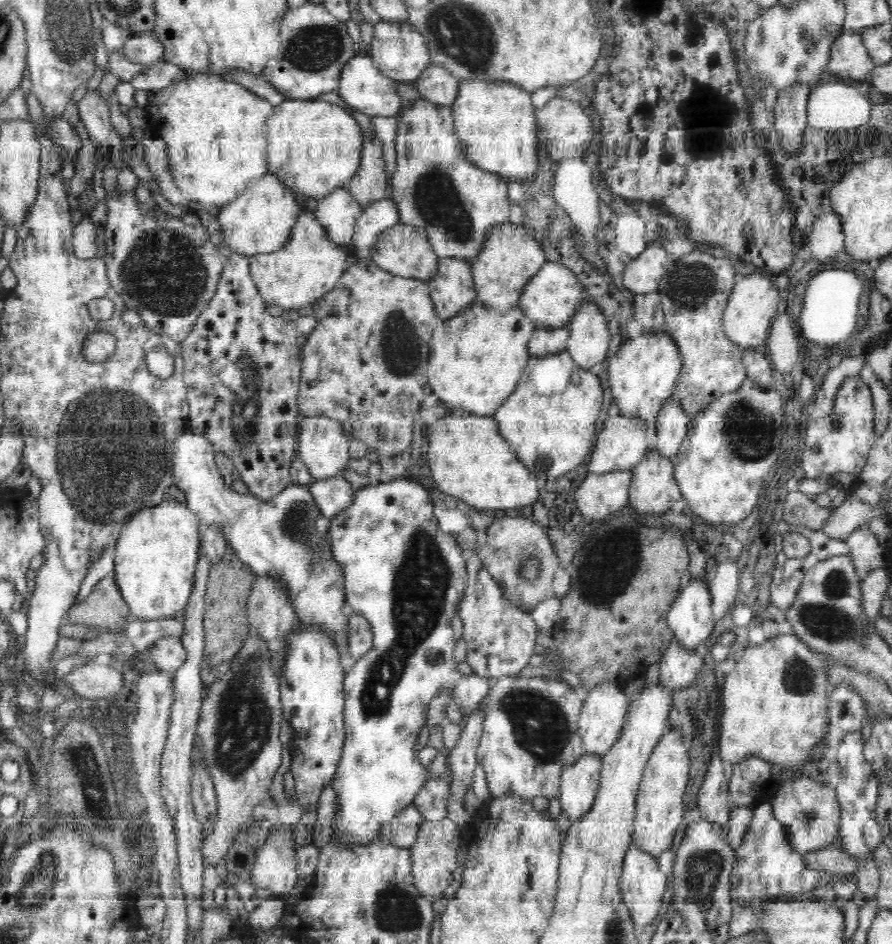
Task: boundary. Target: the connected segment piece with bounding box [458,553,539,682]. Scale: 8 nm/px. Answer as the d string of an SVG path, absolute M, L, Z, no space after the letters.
M478 554L467 560L468 580L458 614L463 622L463 639L467 644L467 663L473 672L491 682L502 676L514 677L526 668L528 658L534 654L539 629L530 613L515 607L504 597L502 587L485 570Z

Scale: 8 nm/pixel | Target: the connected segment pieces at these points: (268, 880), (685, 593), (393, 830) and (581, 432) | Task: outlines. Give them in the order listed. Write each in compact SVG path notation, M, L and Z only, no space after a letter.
M298 823L294 827L288 827L276 824L274 825L274 830L270 832L270 836L266 838L264 846L258 850L256 854L256 860L254 860L254 866L252 868L251 874L253 877L253 883L256 888L266 888L273 893L273 897L286 896L289 895L294 888L297 887L298 877L296 873L296 851L298 848L312 845L313 844L313 829L308 826L304 826L302 823Z
M690 580L685 588L678 592L677 598L667 615L669 629L674 633L675 639L686 650L697 650L703 648L710 634L714 632L715 620L711 607L711 594L708 583L703 580Z
M414 803L405 806L396 816L384 824L384 836L395 845L410 848L416 842L418 826L424 822L422 813Z
M566 350L545 357L531 357L522 371L522 376L514 392L498 407L492 416L498 428L499 436L506 440L510 450L518 456L522 464L534 474L544 476L548 483L564 474L572 472L582 464L593 451L596 440L596 421L602 408L602 386L598 379L598 370L580 368Z

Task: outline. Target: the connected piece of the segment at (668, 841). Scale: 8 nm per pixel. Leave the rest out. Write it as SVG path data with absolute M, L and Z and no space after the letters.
M673 728L670 732L662 735L652 754L650 754L648 762L646 762L637 794L633 842L638 848L651 854L655 859L658 859L664 850L670 849L674 835L678 828L680 828L682 820L684 820L684 800L682 798L684 798L684 792L686 792L686 787L689 784L690 765L691 758L688 752L686 752L684 745L682 745L682 730L678 728Z

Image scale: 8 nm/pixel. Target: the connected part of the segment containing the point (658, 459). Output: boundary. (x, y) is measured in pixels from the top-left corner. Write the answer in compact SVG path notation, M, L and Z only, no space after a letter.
M649 450L645 458L636 464L632 470L629 500L627 508L632 508L632 516L640 514L645 516L660 516L666 514L674 506L674 502L682 499L682 492L679 490L675 480L675 468L671 458L660 456L655 450Z

